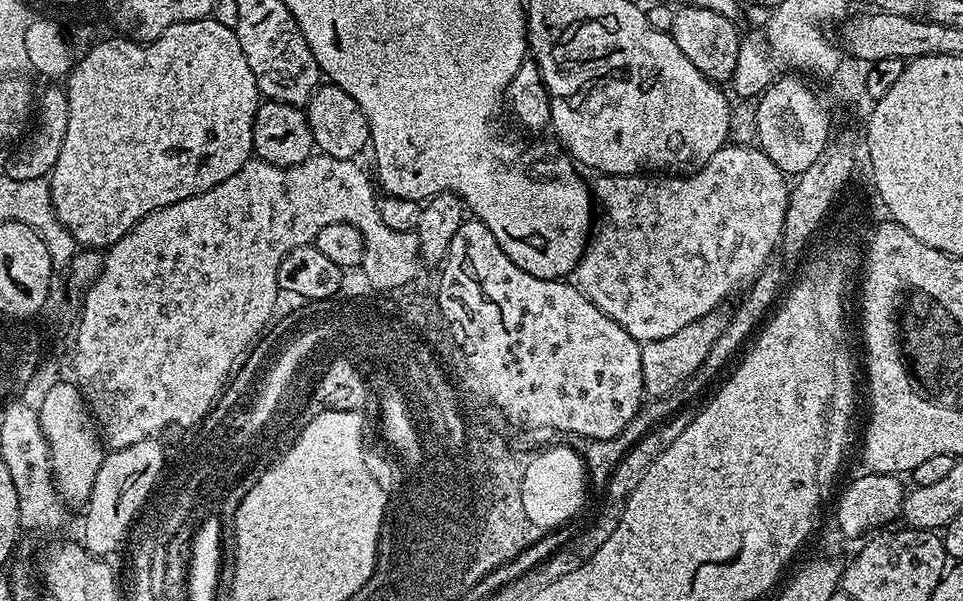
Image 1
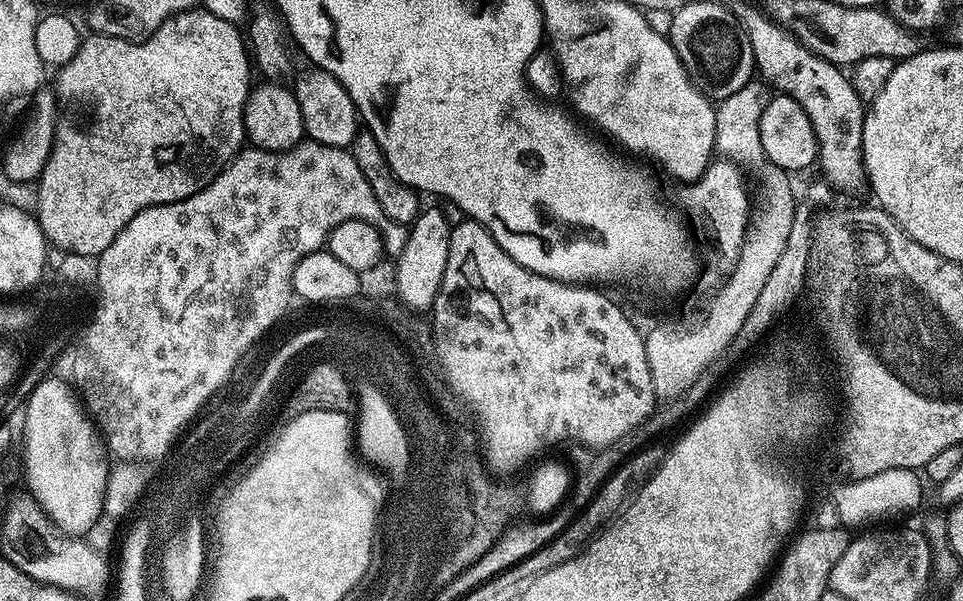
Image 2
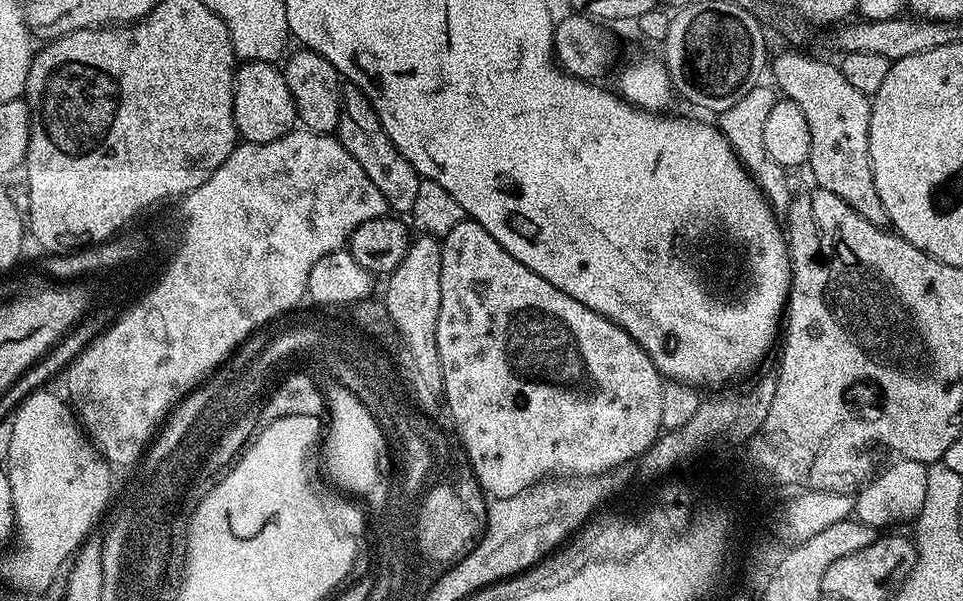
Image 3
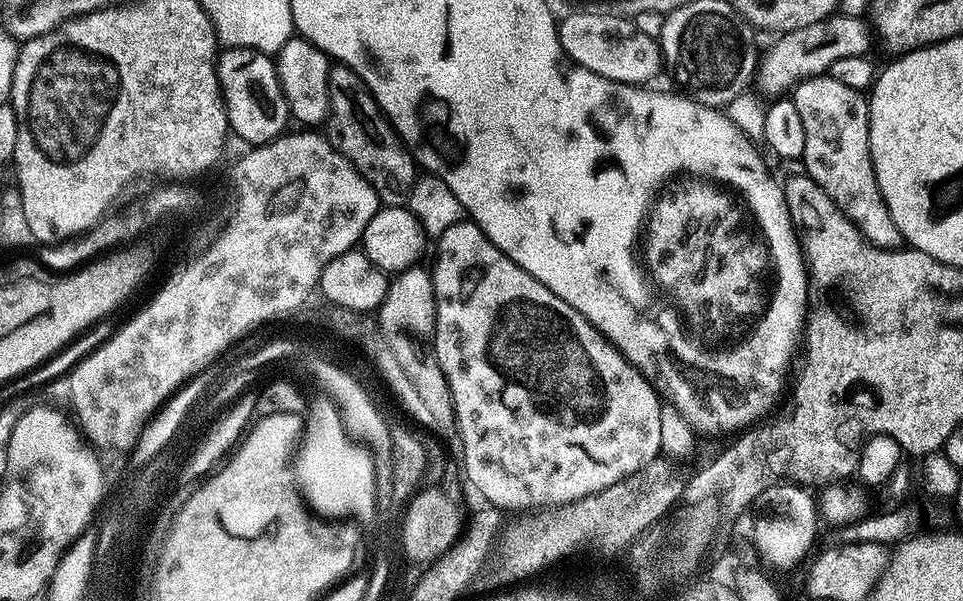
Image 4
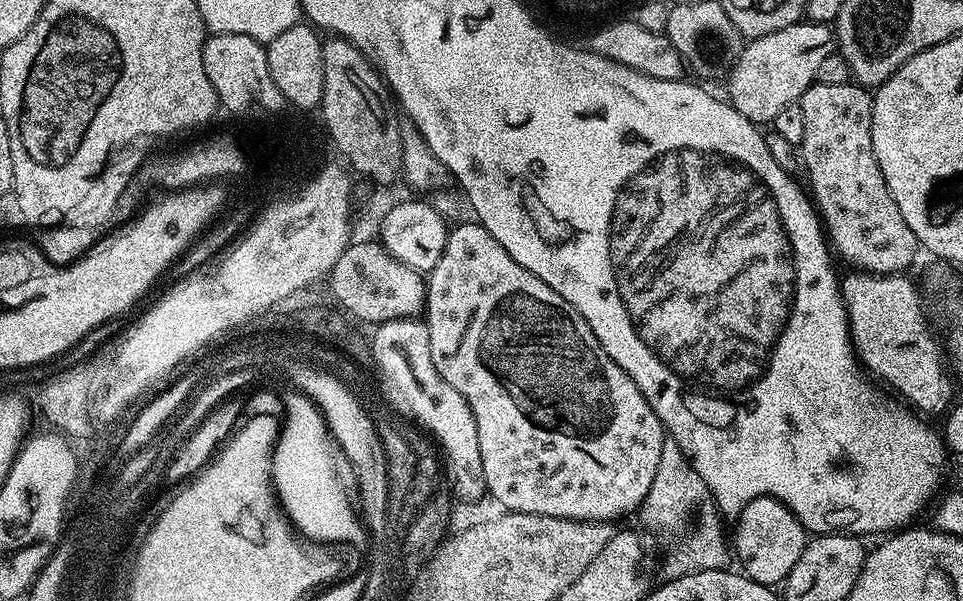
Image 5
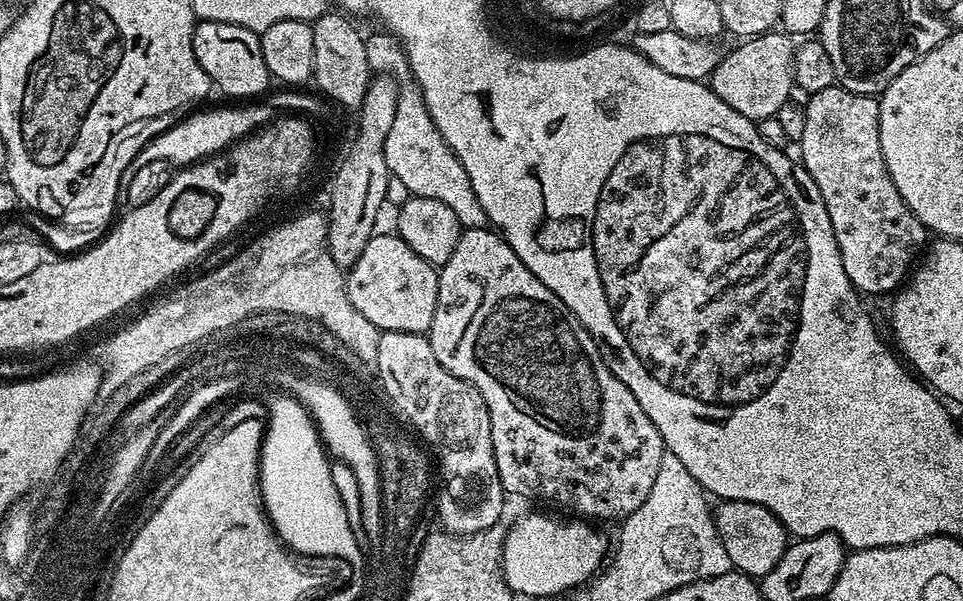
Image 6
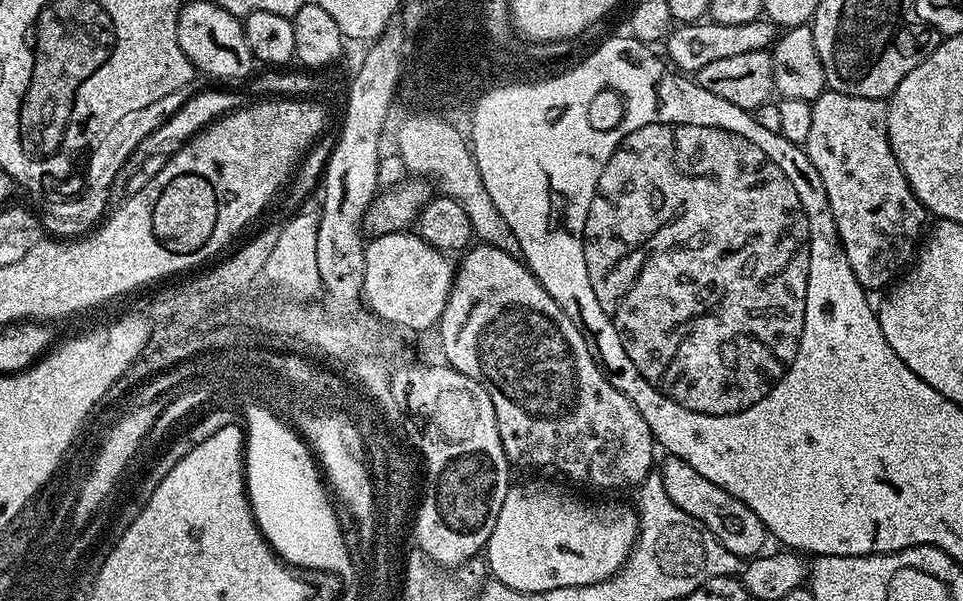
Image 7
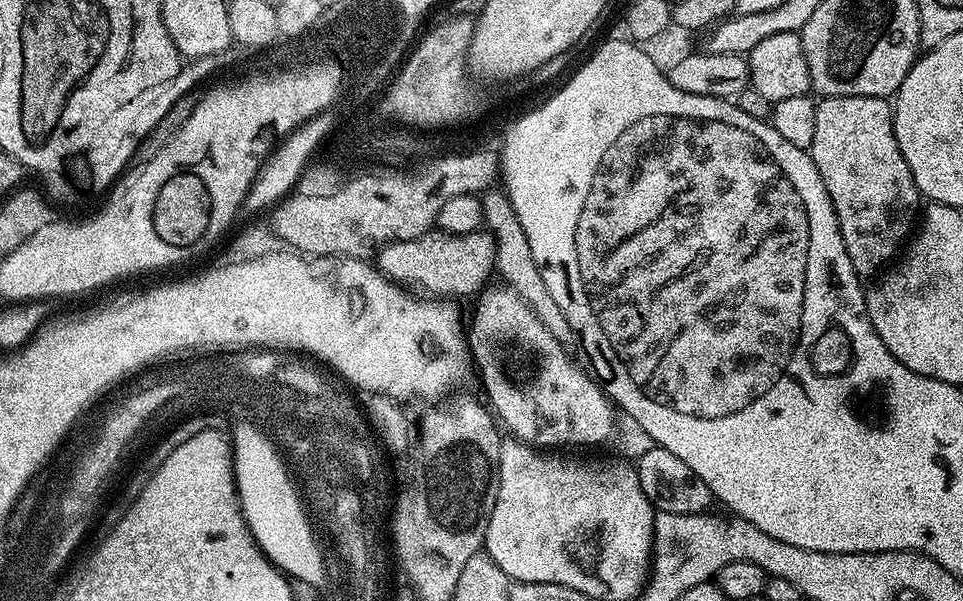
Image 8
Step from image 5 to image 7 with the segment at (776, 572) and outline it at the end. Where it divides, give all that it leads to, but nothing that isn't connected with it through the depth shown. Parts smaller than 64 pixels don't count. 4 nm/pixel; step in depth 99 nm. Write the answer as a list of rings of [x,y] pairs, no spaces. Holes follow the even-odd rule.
[[[665,455],[663,459],[658,464],[662,486],[666,486],[666,498],[670,498],[678,510],[686,510],[690,518],[698,518],[698,522],[702,522],[702,526],[706,526],[706,530],[710,530],[710,534],[714,534],[714,538],[718,538],[718,542],[730,550],[730,554],[751,558],[765,551],[764,543],[769,543],[770,540],[768,531],[764,528],[762,518],[758,518],[758,514],[754,514],[746,502],[722,490],[722,486],[714,486],[710,478],[702,478],[702,474],[698,474],[698,470],[694,470],[694,466],[682,458]]]

